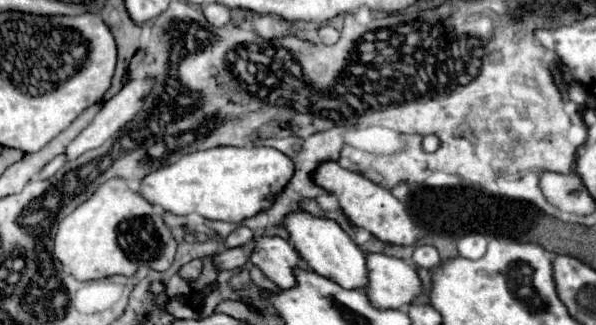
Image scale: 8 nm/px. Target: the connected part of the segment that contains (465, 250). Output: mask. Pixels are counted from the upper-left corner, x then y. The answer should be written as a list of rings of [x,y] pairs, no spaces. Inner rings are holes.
[[[479,233],[475,235],[465,235],[459,239],[459,255],[465,259],[481,259],[487,249],[487,239]]]

